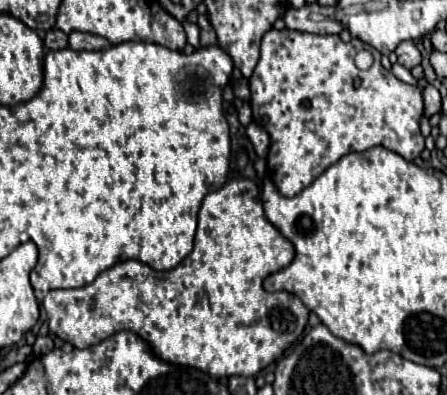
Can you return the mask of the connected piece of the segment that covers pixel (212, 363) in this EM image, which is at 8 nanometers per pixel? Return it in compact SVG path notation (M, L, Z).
M230 180L226 182L220 190L210 192L204 202L202 208L198 212L198 228L196 228L196 236L194 236L194 250L190 256L186 256L174 270L168 272L158 272L152 270L148 264L140 262L140 260L126 260L126 262L118 262L112 268L104 270L92 284L76 288L76 290L50 290L46 292L42 306L48 314L48 328L52 334L56 334L60 340L72 344L74 348L88 348L94 346L96 342L102 342L104 338L120 332L120 330L132 330L134 334L140 334L140 338L144 338L148 342L148 346L152 346L152 352L156 354L156 358L170 362L170 364L182 364L182 366L192 366L198 370L208 372L214 378L230 378L230 376L254 376L260 370L264 370L270 362L274 362L278 356L282 356L282 352L304 332L304 326L308 322L308 308L302 304L302 300L280 300L280 296L272 296L262 288L262 282L268 274L278 272L280 268L288 266L294 260L294 246L266 220L264 210L262 210L262 202L260 202L260 190L256 186L256 182L252 180Z

